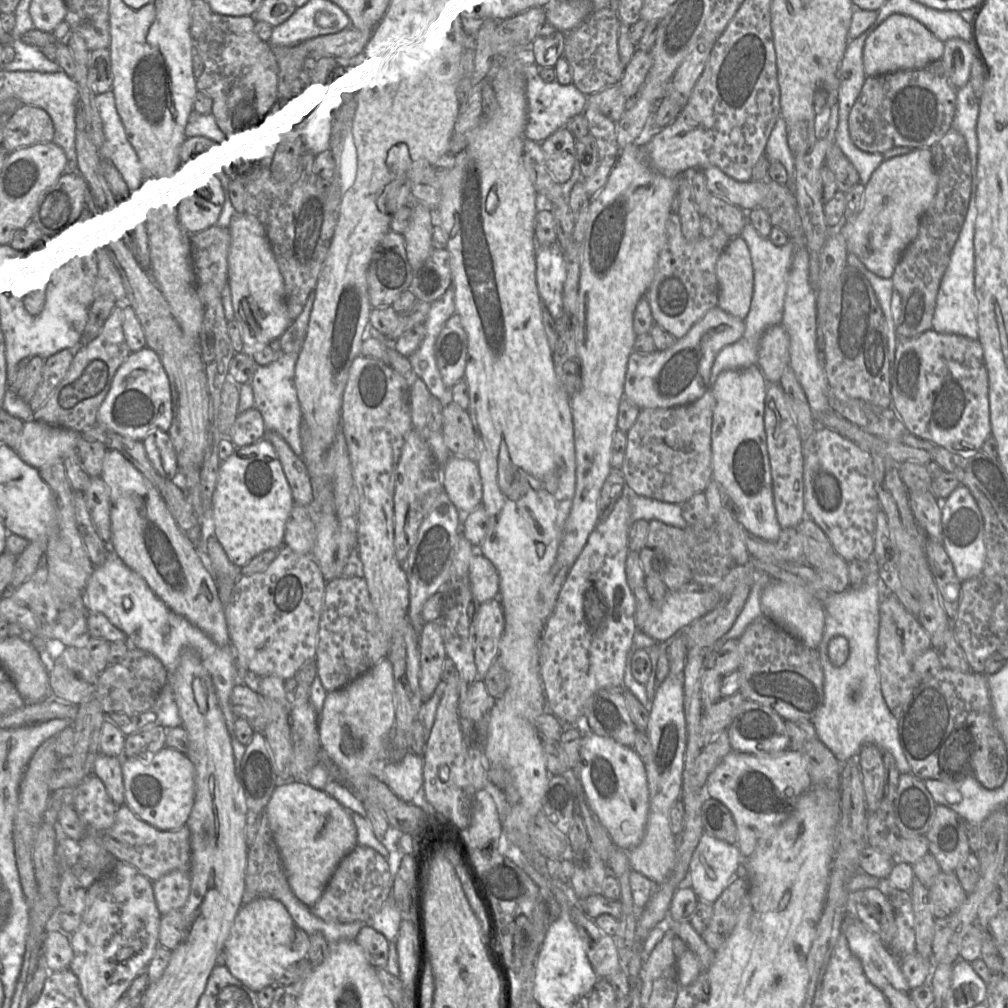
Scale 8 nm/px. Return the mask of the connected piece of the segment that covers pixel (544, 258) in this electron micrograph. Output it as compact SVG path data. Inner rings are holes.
M558 243L536 248L536 283L542 306L546 307L554 320L563 315L563 286L566 280L566 263L563 250Z

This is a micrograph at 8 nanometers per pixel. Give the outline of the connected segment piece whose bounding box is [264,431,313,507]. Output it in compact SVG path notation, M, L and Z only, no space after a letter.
M266 431L264 438L273 445L277 453L294 503L309 507L313 501L313 488L302 457L297 456L277 432Z

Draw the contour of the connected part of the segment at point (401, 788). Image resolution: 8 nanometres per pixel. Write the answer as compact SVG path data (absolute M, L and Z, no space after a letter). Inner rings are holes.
M408 752L401 761L386 764L377 778L402 801L410 802L423 787L423 764L423 756Z

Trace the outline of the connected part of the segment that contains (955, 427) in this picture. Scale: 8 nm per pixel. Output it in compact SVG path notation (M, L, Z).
M927 330L911 339L899 339L890 376L892 408L908 432L935 445L956 450L978 451L991 436L988 372L978 340L957 334Z

